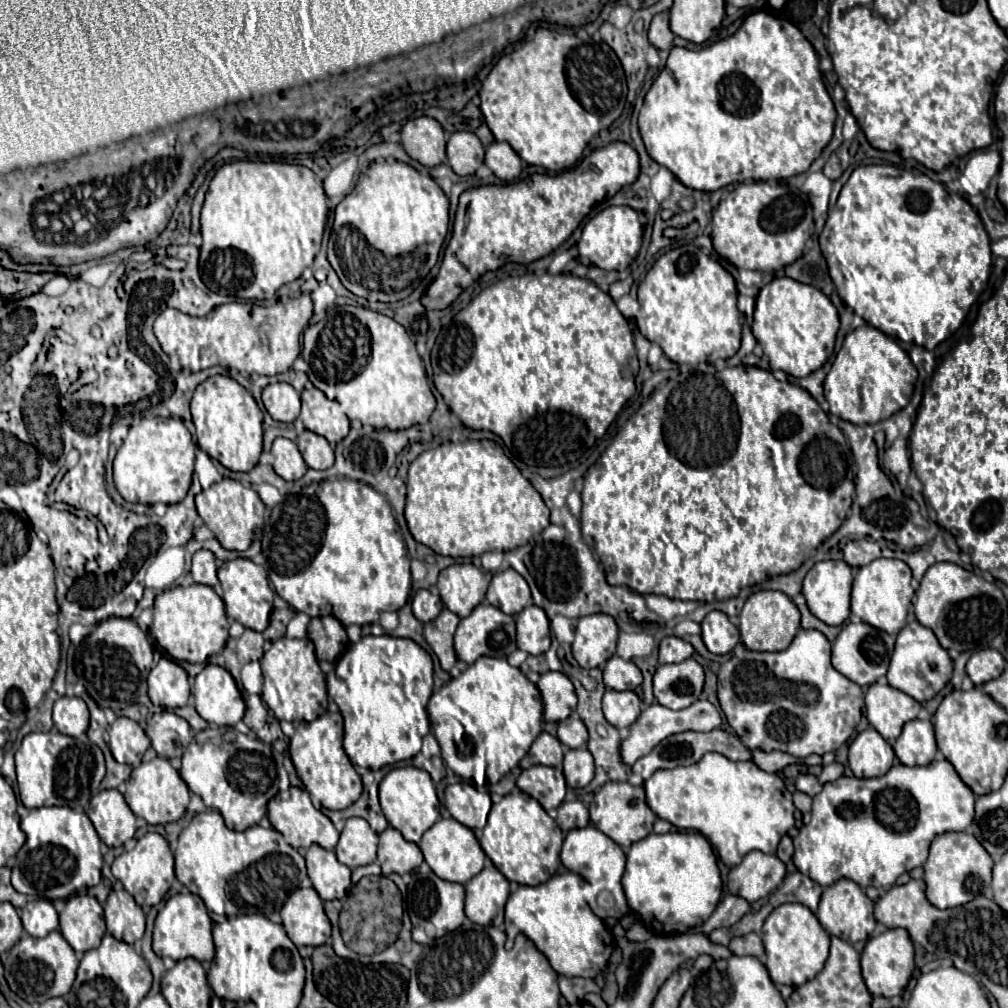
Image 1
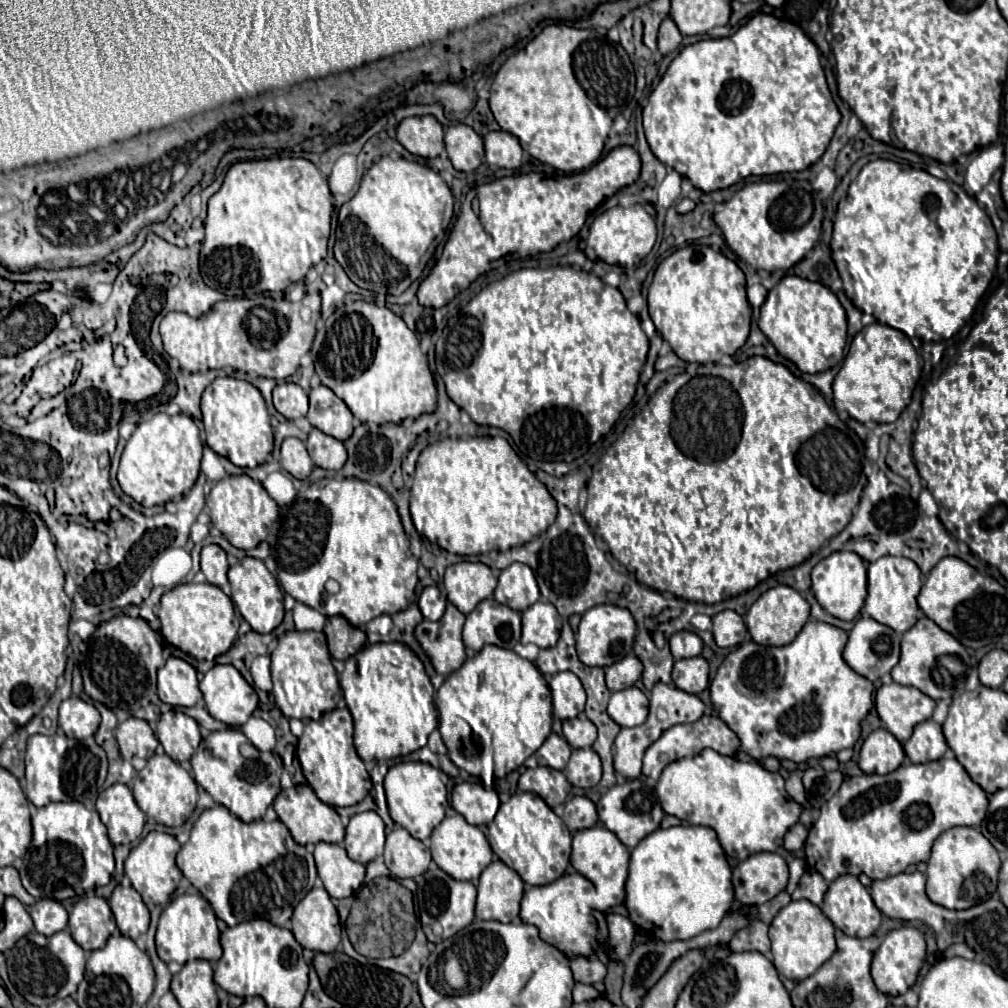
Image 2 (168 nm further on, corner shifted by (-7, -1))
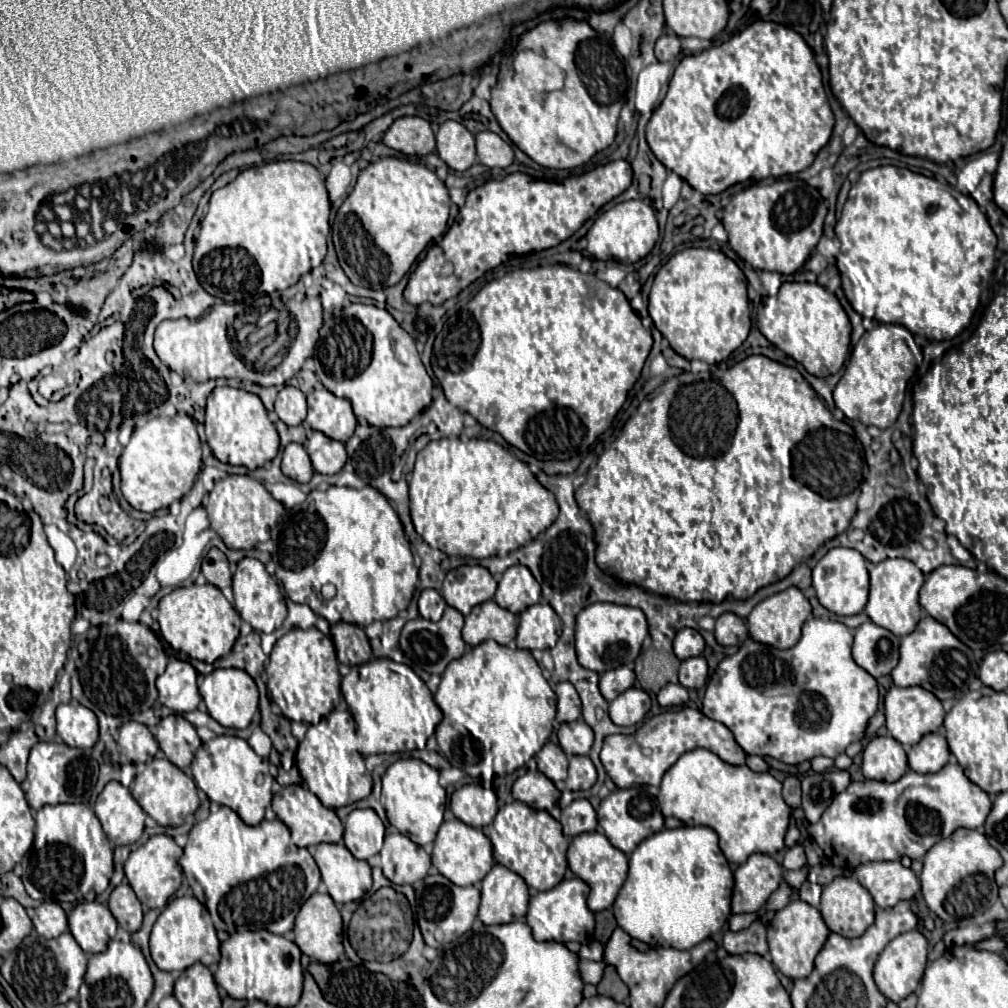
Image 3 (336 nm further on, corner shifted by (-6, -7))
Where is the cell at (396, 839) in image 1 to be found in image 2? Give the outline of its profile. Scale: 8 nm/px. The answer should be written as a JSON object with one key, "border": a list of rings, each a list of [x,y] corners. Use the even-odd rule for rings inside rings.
{"border":[[[395,828],[385,842],[385,866],[395,878],[415,878],[431,864],[431,852],[405,828]]]}

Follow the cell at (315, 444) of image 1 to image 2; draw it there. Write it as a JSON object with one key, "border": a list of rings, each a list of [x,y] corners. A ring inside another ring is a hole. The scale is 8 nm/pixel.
{"border":[[[313,428],[309,432],[309,438],[305,442],[309,456],[313,458],[315,466],[325,468],[325,470],[341,470],[345,460],[347,460],[347,450],[343,442],[335,440],[333,436],[327,436]]]}

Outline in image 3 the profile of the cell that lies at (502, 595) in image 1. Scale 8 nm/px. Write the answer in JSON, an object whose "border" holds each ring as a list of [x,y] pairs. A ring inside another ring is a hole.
{"border":[[[510,566],[498,582],[494,600],[506,610],[522,614],[528,606],[540,600],[540,586],[526,566]]]}

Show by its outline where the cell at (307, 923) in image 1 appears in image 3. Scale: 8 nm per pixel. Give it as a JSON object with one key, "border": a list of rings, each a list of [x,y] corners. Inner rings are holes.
{"border":[[[312,894],[304,904],[302,910],[296,916],[296,926],[294,926],[294,942],[296,946],[310,956],[312,960],[320,962],[320,964],[334,964],[338,960],[338,956],[344,952],[344,944],[342,944],[342,934],[344,934],[344,926],[342,926],[342,916],[334,904],[334,900],[328,894]]]}

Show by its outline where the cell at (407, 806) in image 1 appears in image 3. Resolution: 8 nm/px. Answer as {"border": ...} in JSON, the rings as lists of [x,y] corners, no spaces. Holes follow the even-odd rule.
{"border":[[[406,758],[394,762],[382,778],[382,798],[380,798],[388,822],[406,834],[412,842],[424,846],[436,838],[442,824],[442,814],[446,806],[446,790],[438,782],[438,770],[428,766],[418,758]]]}

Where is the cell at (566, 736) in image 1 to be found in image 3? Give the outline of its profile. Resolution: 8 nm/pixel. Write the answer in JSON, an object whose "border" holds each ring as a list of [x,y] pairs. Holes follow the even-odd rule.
{"border":[[[578,718],[574,722],[566,722],[560,726],[558,740],[560,740],[562,750],[568,756],[588,754],[592,742],[594,742],[594,732],[590,730],[590,726],[586,726],[586,722],[582,718]]]}

